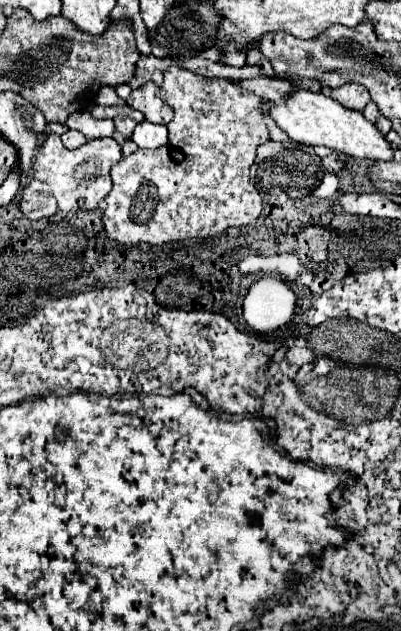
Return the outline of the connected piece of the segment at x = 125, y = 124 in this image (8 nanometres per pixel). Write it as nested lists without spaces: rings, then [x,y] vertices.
[[[117,115],[113,121],[115,121],[115,129],[117,129],[125,139],[131,139],[133,129],[135,129],[137,123],[135,123],[131,117],[125,117],[125,115]]]

